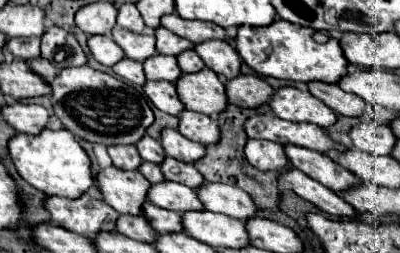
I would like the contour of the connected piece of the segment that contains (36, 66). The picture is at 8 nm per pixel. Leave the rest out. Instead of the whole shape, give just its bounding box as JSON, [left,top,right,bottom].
[29,58,59,82]

